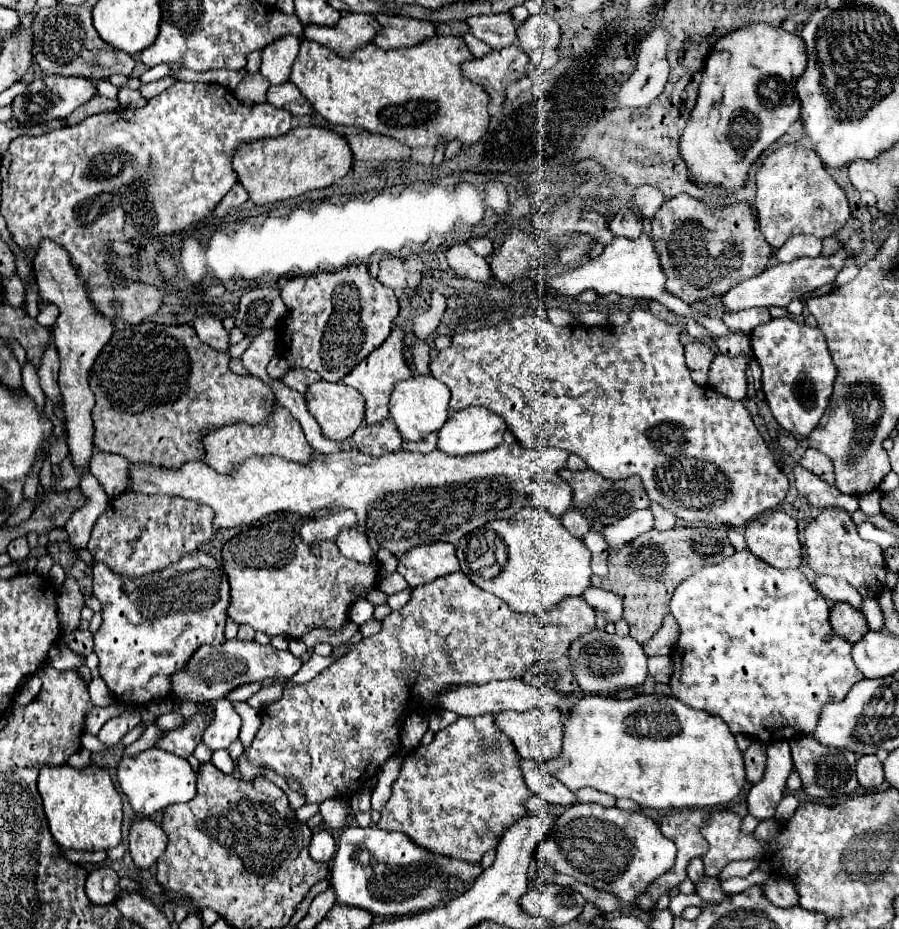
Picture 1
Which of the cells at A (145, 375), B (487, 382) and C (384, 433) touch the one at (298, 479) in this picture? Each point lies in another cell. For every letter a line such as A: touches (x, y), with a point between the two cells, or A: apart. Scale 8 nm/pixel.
A: touches (166, 466)
B: touches (543, 448)
C: touches (377, 456)

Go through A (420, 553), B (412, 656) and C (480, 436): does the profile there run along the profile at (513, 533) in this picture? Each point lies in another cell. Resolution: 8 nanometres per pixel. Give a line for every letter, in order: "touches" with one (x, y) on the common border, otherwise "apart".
A: touches (457, 557)
B: touches (506, 602)
C: apart

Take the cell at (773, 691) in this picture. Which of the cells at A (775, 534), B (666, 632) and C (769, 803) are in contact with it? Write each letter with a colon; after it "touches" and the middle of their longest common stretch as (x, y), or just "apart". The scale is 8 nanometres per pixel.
A: touches (768, 562)
B: touches (679, 631)
C: touches (777, 739)

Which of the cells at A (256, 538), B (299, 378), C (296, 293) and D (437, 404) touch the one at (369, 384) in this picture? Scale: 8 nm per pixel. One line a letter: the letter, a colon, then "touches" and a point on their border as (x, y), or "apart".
A: apart
B: apart
C: touches (368, 354)
D: touches (391, 393)

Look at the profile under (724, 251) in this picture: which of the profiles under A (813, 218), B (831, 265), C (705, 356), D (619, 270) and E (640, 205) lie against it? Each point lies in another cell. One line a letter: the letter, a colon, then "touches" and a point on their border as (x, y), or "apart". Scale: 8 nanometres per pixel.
A: touches (764, 236)
B: touches (740, 282)
C: apart
D: touches (665, 276)
E: touches (657, 210)

